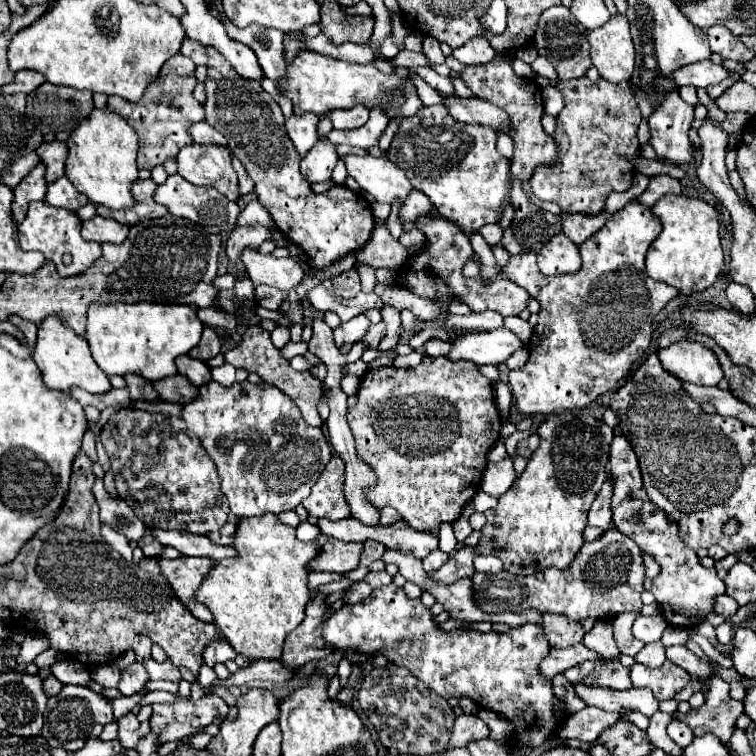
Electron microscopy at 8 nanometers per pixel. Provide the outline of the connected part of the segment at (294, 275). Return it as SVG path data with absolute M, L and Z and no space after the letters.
M246 249L242 253L242 263L254 285L272 285L280 291L290 293L298 287L298 261L296 259L276 259L272 255L260 255L258 251Z

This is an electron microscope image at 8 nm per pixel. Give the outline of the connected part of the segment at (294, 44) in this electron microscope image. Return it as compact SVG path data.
M284 35L284 61L290 63L290 59L294 59L294 55L298 55L298 51L308 49L306 43L294 35Z

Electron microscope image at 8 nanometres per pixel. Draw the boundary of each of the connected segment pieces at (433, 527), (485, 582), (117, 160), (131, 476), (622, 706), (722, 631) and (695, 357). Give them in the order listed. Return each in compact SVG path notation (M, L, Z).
M424 357L420 365L410 367L410 369L398 369L394 365L390 367L378 367L378 369L368 369L362 377L360 377L360 389L358 389L358 401L354 407L348 409L348 423L352 429L352 435L356 439L356 455L358 459L366 461L368 467L372 467L372 471L376 471L376 479L378 483L374 487L366 489L366 499L370 499L370 503L374 503L374 507L382 509L382 507L394 507L402 519L410 525L410 527L418 527L418 531L434 531L438 533L438 525L440 523L454 523L462 511L462 507L472 501L472 491L476 491L480 487L480 471L486 467L486 457L490 453L490 449L494 447L494 443L500 439L500 429L502 429L502 419L494 401L494 389L492 389L492 381L488 377L484 377L478 369L476 363L470 361L450 361L446 357Z
M608 529L598 541L584 543L574 565L566 571L546 569L536 575L508 575L508 573L476 573L474 595L478 607L486 613L498 611L524 611L534 607L542 613L550 611L556 615L566 615L566 619L580 621L584 617L612 619L624 611L640 611L640 589L644 583L644 563L640 557L640 547L624 537L618 529Z
M94 109L68 139L68 159L66 159L66 177L72 185L82 191L90 203L110 207L110 209L128 209L134 205L134 195L130 185L138 181L136 167L138 153L138 133L116 113Z
M120 409L102 427L100 441L110 457L120 497L148 527L208 535L228 521L230 509L220 491L214 461L206 455L200 439L190 435L182 417Z
M574 685L576 695L586 703L594 705L604 711L640 711L646 717L652 717L656 713L656 699L650 689L626 689L626 691L614 691L606 687L586 687L586 685Z
M727 622L716 627L715 629L716 637L717 637L719 645L729 644L733 638L736 628L737 628L736 626Z
M680 339L678 343L660 349L658 357L666 371L688 383L718 385L724 377L716 353L698 341Z

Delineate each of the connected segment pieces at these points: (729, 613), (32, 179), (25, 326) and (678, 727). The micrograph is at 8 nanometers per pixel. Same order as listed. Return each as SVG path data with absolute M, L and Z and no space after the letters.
M720 595L720 597L716 599L716 605L714 605L714 611L716 611L718 615L722 615L724 619L734 617L738 609L740 609L740 605L738 605L734 599L730 599L728 595Z
M38 163L28 175L26 179L22 179L22 183L14 189L14 203L12 203L12 215L14 219L20 223L26 215L26 209L32 201L42 201L46 195L46 179L44 179L44 171L46 167L42 167L42 163Z
M10 317L10 323L12 325L16 325L22 333L24 333L24 337L26 337L26 345L30 347L30 349L34 349L36 347L36 331L38 331L38 327L34 325L34 323L30 323L30 321L24 321L22 317Z
M672 721L672 723L668 725L668 735L670 735L670 739L672 739L676 745L680 745L680 747L690 745L690 741L694 739L694 733L690 731L690 727L688 727L686 723L680 723L680 721Z

